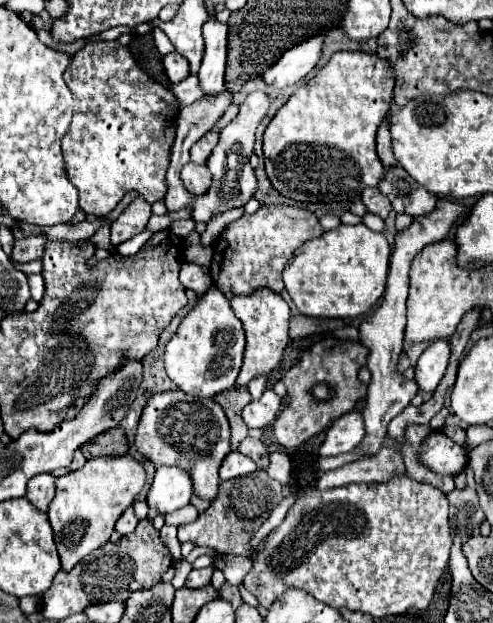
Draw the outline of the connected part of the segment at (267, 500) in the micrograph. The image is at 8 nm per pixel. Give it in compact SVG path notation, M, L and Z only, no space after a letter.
M254 471L246 477L222 481L218 497L200 515L200 521L178 527L178 539L180 539L180 543L190 541L198 547L210 547L220 555L250 557L252 555L252 545L248 545L250 539L262 527L262 523L268 519L270 511L280 501L282 501L282 485L278 485L278 481L268 477L266 471Z

